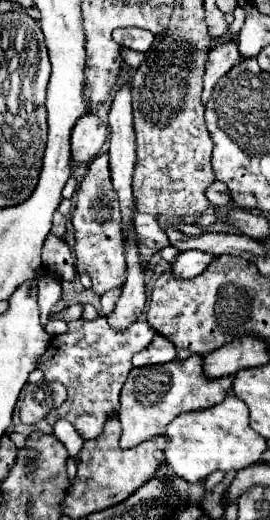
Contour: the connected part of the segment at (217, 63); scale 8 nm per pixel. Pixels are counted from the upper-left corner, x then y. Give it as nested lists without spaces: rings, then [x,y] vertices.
[[[222,42],[216,48],[210,50],[208,60],[206,60],[206,74],[204,74],[204,90],[202,90],[202,104],[206,104],[210,100],[212,88],[218,82],[220,76],[224,76],[226,72],[230,72],[230,68],[234,64],[240,62],[238,56],[238,46],[236,42]]]

